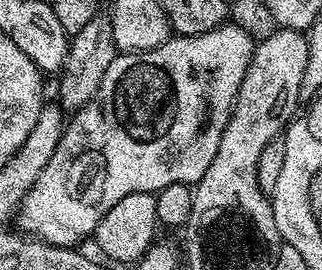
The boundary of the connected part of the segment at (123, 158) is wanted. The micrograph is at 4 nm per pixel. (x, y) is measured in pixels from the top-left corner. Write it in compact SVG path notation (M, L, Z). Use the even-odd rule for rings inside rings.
M224 24L204 34L172 36L157 48L142 50L140 54L116 53L115 59L109 64L109 68L100 82L97 101L86 108L80 109L74 115L76 116L75 126L68 125L64 129L61 140L53 152L49 164L45 164L41 176L37 176L37 180L21 200L17 211L17 222L19 218L20 226L18 229L24 235L38 238L40 242L48 242L54 246L75 248L80 245L78 242L83 242L86 238L88 241L94 235L101 216L105 216L105 212L109 212L109 208L113 208L113 204L117 204L117 200L122 200L124 196L129 196L133 192L155 194L165 189L169 184L191 186L199 183L205 176L209 164L213 164L213 156L217 156L217 148L221 144L223 129L227 127L227 121L231 118L231 111L235 108L235 99L239 96L243 77L247 71L247 66L251 63L251 55L254 54L257 45L256 39L251 39L249 31L242 30L239 26L231 25Z

